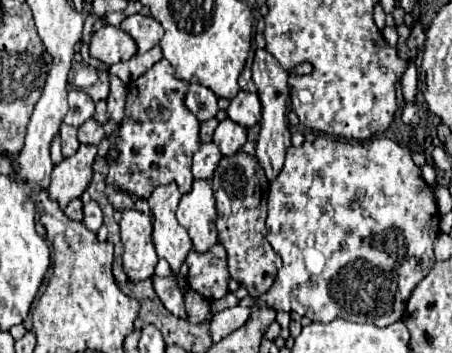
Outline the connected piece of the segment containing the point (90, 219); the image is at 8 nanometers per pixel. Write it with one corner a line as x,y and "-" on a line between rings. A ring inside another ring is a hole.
88,201
84,205
84,223
86,223
86,227
90,231
98,233
98,230
103,225
103,213
98,203
-
90,207
94,207
94,209
90,209

